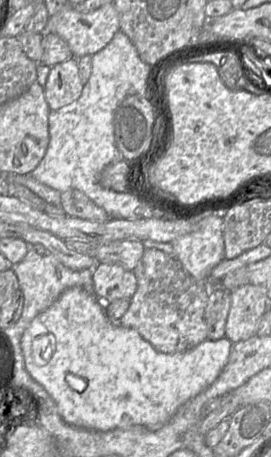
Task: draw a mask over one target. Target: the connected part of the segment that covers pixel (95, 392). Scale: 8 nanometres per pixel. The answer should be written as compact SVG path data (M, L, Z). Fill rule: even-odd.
M80 287L66 289L45 311L37 315L21 337L25 368L54 400L62 419L73 426L96 431L144 426L157 430L188 400L211 385L228 361L233 343L226 337L205 339L181 353L166 354L154 349L134 329L110 320L104 303Z

